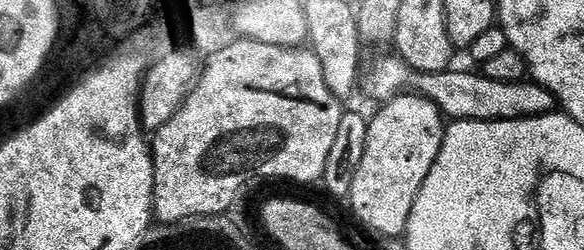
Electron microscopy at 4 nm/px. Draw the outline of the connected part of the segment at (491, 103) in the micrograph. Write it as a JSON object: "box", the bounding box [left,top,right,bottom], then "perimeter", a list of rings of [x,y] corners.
{"box":[359,53,557,120],"perimeter":[[[391,53],[383,54],[366,65],[362,78],[359,82],[361,92],[377,104],[393,100],[397,95],[413,91],[420,96],[426,97],[438,109],[442,115],[451,120],[518,120],[533,116],[550,115],[557,106],[554,96],[543,86],[539,86],[532,80],[524,80],[519,83],[498,82],[495,79],[487,78],[483,72],[465,72],[450,68],[447,71],[421,72],[416,71],[400,56]]]}

